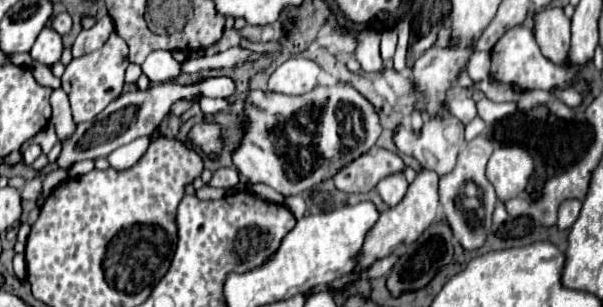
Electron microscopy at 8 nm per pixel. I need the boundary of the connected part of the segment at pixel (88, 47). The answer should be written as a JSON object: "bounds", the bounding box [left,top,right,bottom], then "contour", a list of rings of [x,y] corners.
{"bounds":[73,19,113,57],"contour":[[[99,19],[95,27],[83,29],[73,43],[73,57],[83,57],[87,53],[97,51],[109,39],[111,31],[113,31],[111,19]]]}

